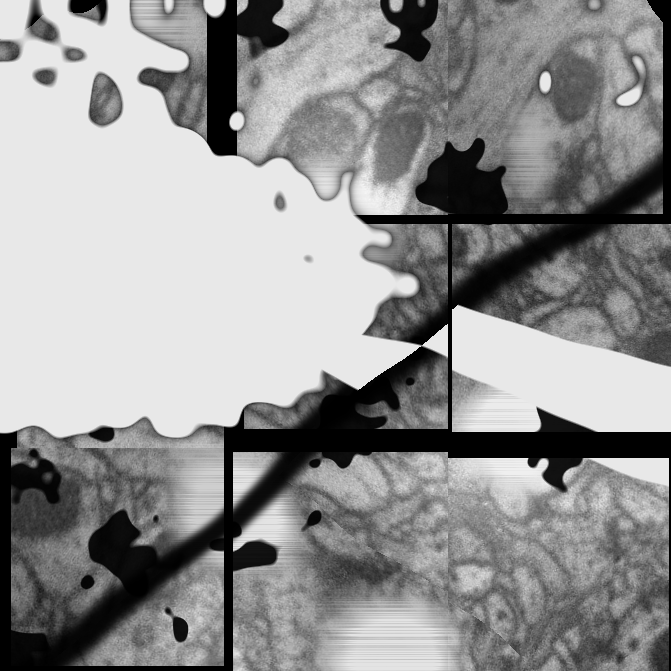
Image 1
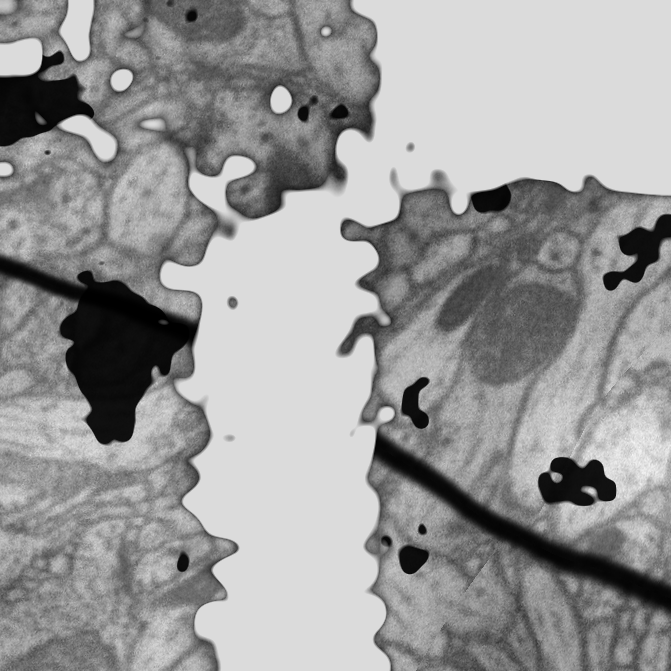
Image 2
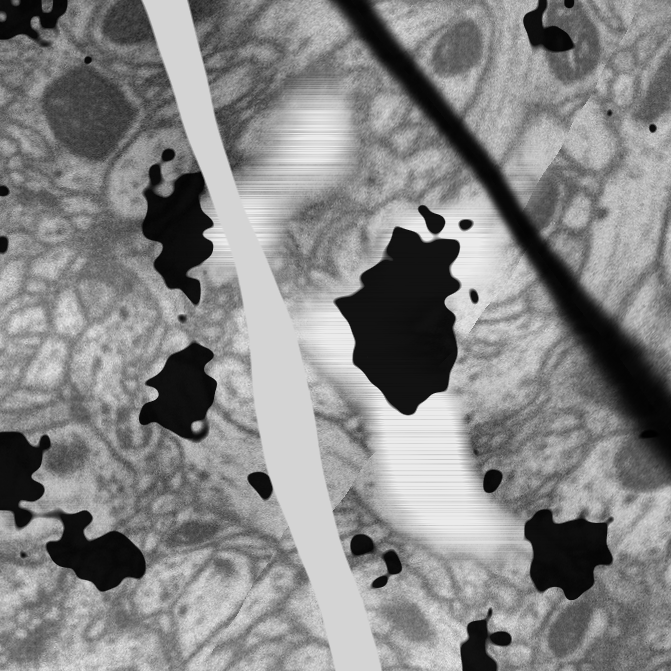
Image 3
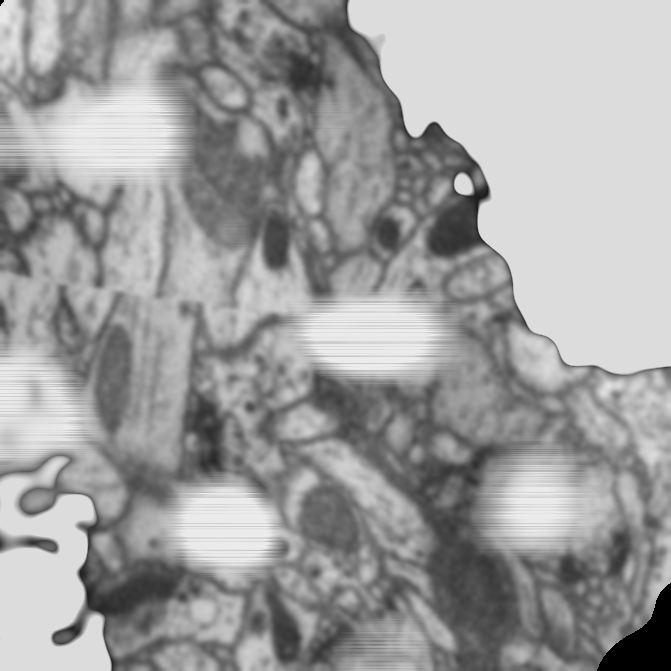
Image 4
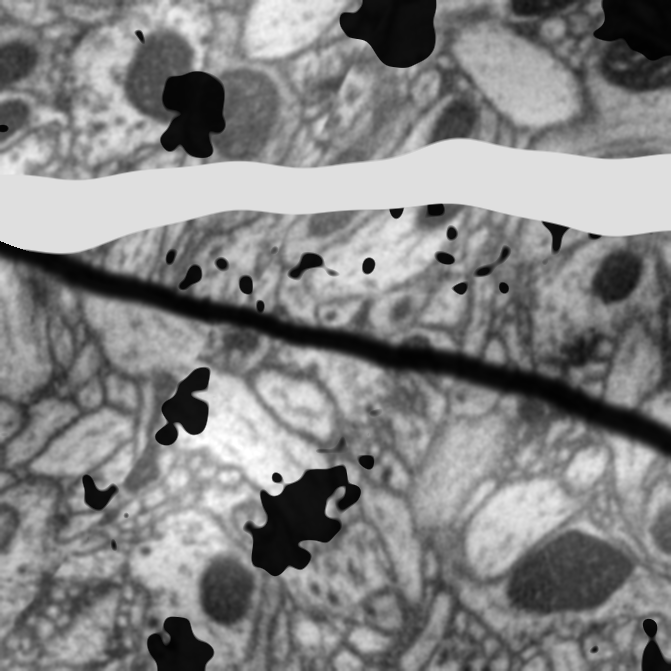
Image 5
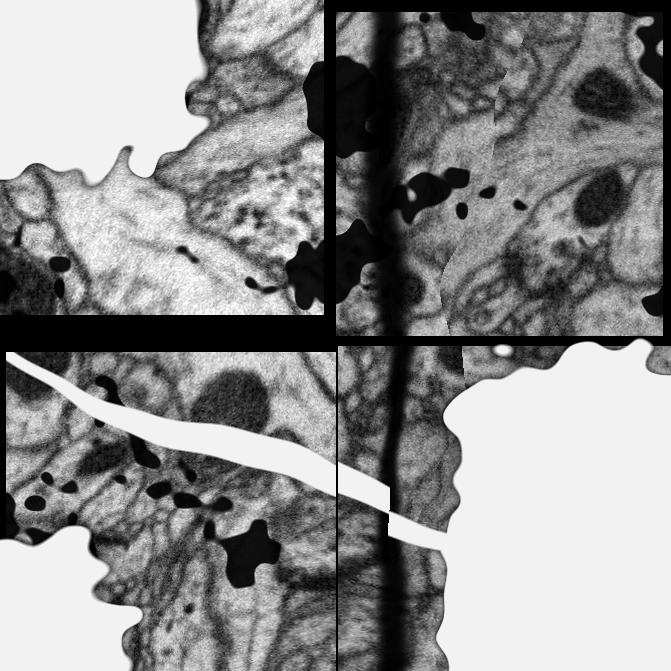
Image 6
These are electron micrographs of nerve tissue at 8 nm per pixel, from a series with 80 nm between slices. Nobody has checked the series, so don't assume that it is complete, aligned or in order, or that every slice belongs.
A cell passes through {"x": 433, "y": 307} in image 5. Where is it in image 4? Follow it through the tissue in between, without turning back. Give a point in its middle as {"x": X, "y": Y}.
{"x": 308, "y": 181}

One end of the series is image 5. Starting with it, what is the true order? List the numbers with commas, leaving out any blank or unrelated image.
5, 3, 1, 6, 2, 4

